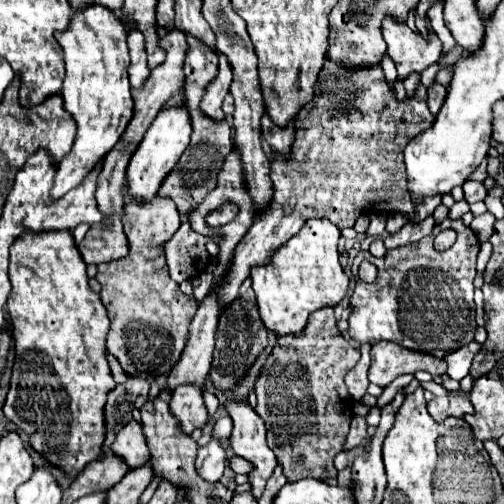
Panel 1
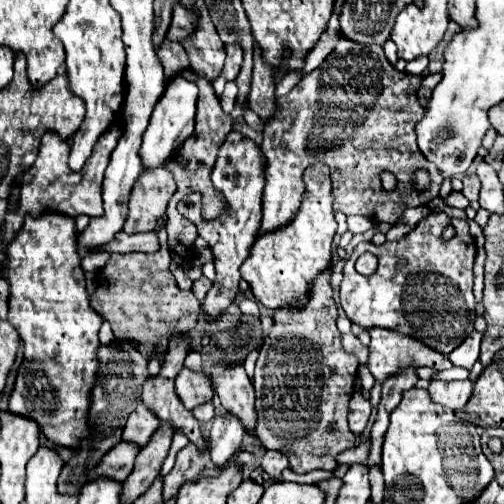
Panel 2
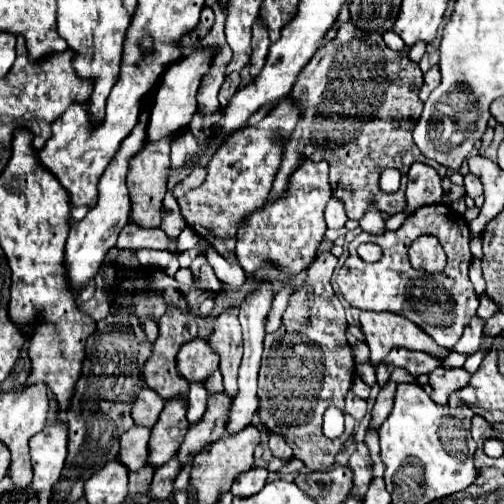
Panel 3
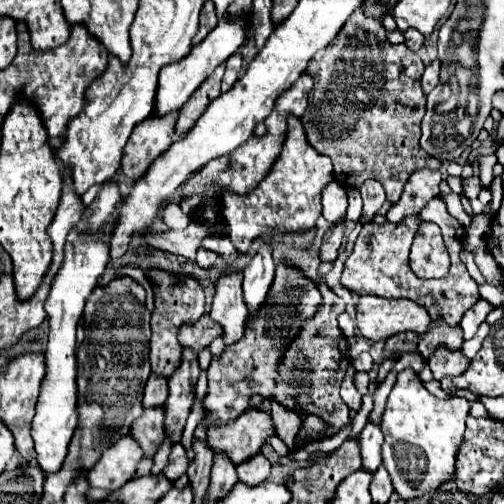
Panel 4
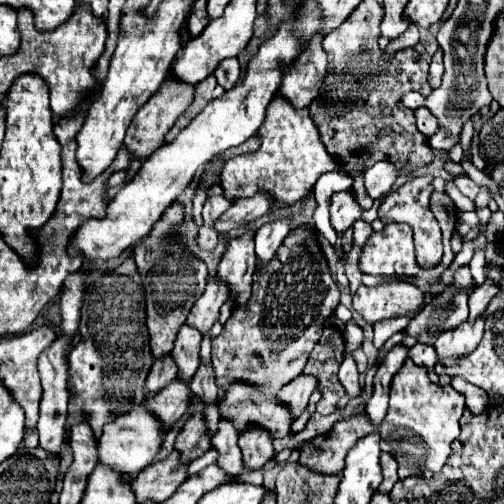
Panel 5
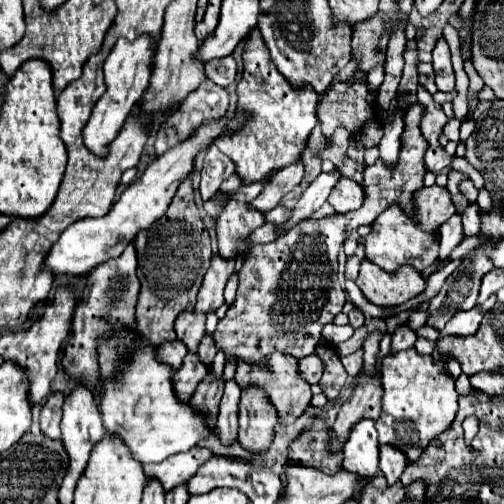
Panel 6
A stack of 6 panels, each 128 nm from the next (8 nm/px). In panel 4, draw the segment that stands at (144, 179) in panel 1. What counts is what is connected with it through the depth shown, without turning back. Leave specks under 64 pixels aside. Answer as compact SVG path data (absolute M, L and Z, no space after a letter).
M222 18L218 22L218 26L200 44L196 44L192 48L192 52L188 56L184 56L176 64L170 64L164 70L160 70L154 116L166 116L166 114L170 114L174 110L180 110L188 102L188 98L194 94L194 90L216 70L216 66L226 62L232 54L236 54L240 50L240 46L246 40L246 36L244 36L246 28L248 28L248 24L244 22L244 18L236 18L236 20Z

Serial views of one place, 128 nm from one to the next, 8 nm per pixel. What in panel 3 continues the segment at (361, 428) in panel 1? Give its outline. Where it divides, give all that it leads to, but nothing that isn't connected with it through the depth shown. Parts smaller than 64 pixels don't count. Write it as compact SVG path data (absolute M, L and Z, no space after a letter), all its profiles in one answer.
M348 392L348 396L346 396L346 412L348 412L356 422L360 422L360 420L364 418L366 410L368 410L366 400L354 396L354 392Z

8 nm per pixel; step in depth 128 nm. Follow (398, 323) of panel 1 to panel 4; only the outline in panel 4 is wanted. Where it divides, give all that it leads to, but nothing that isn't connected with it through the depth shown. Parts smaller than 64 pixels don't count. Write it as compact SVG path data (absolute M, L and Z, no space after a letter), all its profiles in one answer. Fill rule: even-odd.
M442 198L430 200L428 206L424 206L424 210L420 212L420 216L408 216L404 222L398 222L398 224L392 224L392 222L364 224L362 232L354 244L352 254L346 258L340 284L360 296L372 294L372 296L382 296L382 298L414 300L416 304L420 304L428 310L432 320L442 318L442 320L448 320L448 324L458 326L464 312L468 312L476 304L476 300L480 300L478 284L474 282L474 278L468 274L464 262L460 260L460 252L464 250L464 246L462 246L464 232L466 232L464 226L448 214ZM424 222L434 222L436 226L440 226L446 248L452 258L450 272L440 280L422 280L410 270L410 264L408 264L408 252L410 252L412 238L418 232L418 226Z

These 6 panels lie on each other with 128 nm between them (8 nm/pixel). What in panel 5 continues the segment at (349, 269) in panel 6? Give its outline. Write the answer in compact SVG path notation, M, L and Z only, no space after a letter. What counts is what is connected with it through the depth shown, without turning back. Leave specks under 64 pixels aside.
M364 218L358 220L358 222L354 222L354 242L358 246L362 246L370 234L372 234L372 226Z

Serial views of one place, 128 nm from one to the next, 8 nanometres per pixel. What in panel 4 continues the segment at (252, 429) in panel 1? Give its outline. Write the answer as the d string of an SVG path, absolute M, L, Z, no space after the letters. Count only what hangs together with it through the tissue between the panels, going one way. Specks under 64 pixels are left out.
M240 274L218 280L210 318L222 326L226 346L242 338L244 328L246 328L248 308L242 296L242 276Z

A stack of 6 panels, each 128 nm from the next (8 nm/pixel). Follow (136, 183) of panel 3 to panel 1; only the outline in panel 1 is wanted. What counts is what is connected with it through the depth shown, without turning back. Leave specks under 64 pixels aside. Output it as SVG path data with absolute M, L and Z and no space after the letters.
M156 196L146 204L126 204L122 224L128 236L128 256L100 264L96 274L102 286L100 298L110 318L108 352L120 362L128 376L154 380L170 372L180 360L192 316L198 308L198 302L182 294L178 284L170 278L164 258L164 246L179 228L180 214L172 200Z

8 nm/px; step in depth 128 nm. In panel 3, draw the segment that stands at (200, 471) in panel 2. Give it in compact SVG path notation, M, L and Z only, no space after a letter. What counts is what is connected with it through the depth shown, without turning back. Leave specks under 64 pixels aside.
M224 392L218 396L208 396L208 410L204 412L204 418L190 428L176 454L182 468L188 464L192 456L196 456L202 450L208 450L210 444L224 436L224 420L228 416L230 406L232 400Z

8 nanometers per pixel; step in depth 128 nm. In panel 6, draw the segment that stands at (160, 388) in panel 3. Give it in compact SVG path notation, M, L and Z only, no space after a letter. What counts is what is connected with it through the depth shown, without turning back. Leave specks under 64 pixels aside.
M190 176L180 184L166 216L154 222L150 230L140 232L134 246L138 254L138 278L142 284L136 304L138 330L152 346L160 346L164 340L176 338L174 320L180 312L194 308L196 292L212 260L210 236L200 222Z

